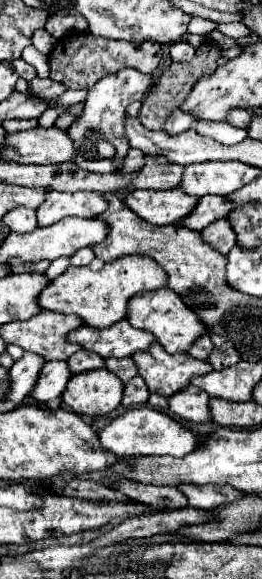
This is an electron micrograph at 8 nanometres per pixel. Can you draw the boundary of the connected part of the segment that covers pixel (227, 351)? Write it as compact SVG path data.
M213 335L211 341L213 341L213 351L211 351L207 363L211 363L215 371L231 367L231 365L235 365L235 363L241 361L241 357L239 357L237 349L233 347L233 343L221 339L219 335Z

